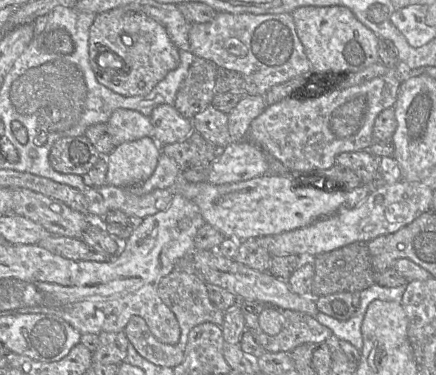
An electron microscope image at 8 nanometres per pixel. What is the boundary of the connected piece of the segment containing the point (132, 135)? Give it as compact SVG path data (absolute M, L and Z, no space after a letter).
M115 110L106 125L116 147L124 142L153 135L150 118L133 110Z

